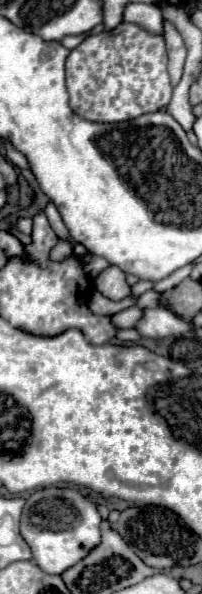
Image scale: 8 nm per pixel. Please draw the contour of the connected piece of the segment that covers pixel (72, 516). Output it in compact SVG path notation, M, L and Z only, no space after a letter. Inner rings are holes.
M75 487L39 489L27 497L21 515L21 535L33 551L35 563L45 573L63 575L69 567L85 559L101 543L101 515L97 503Z

